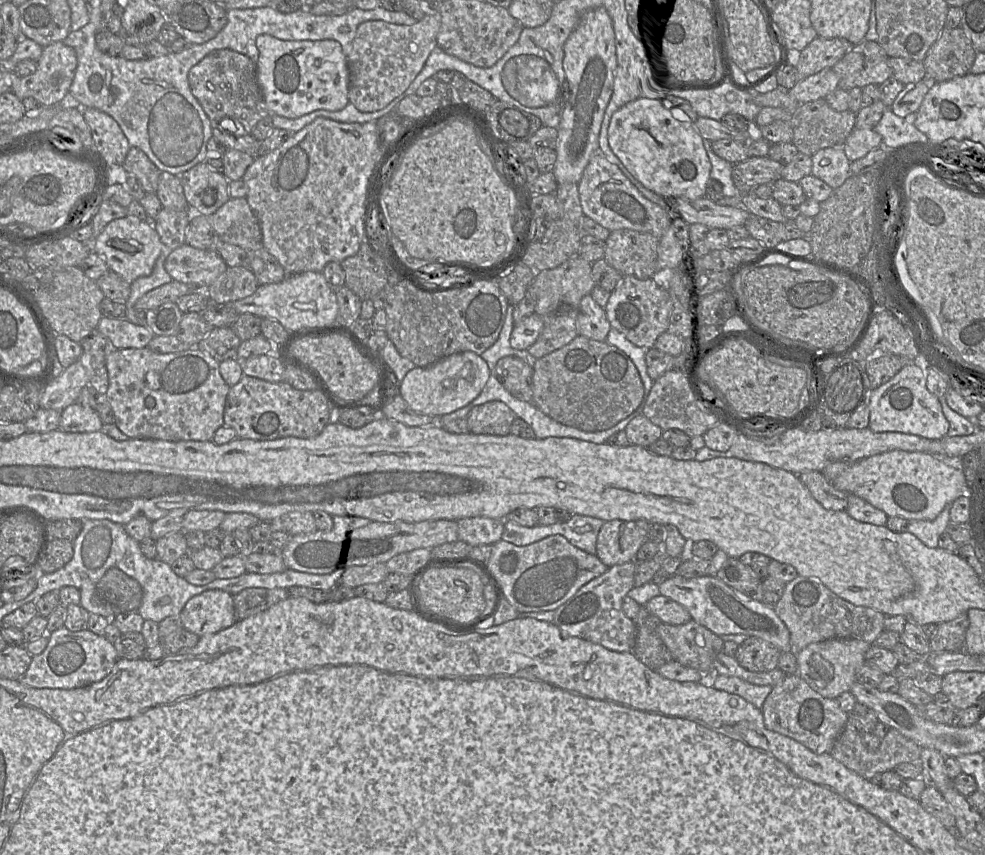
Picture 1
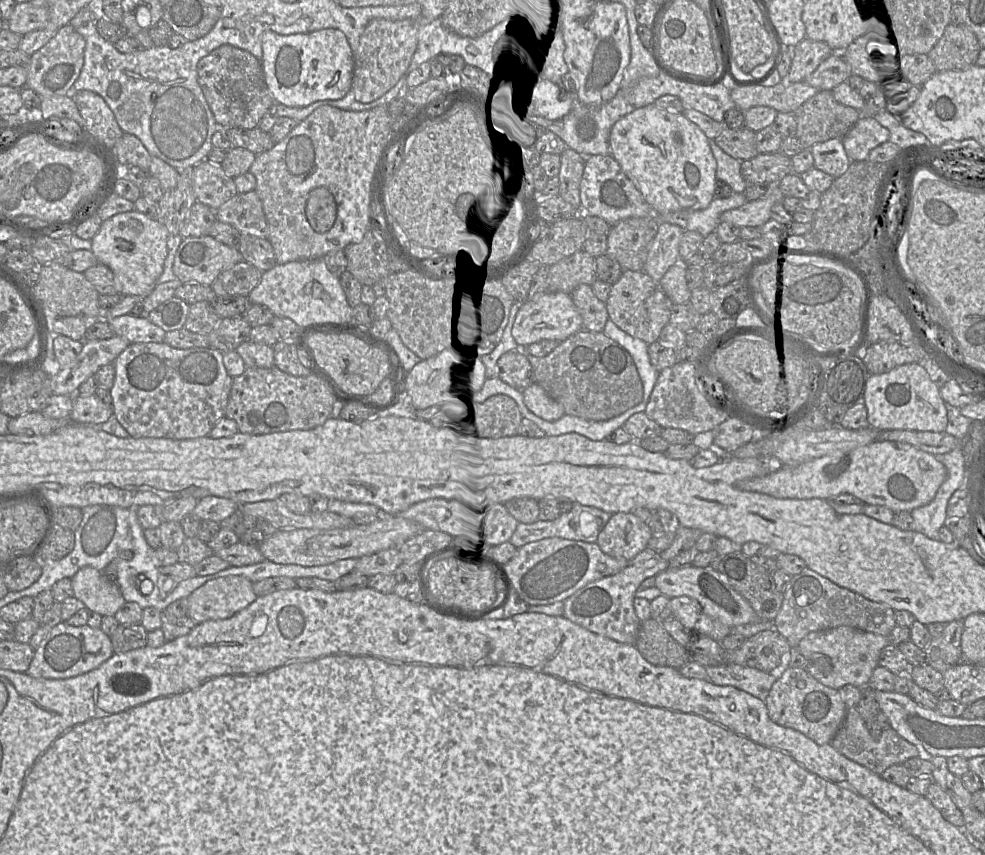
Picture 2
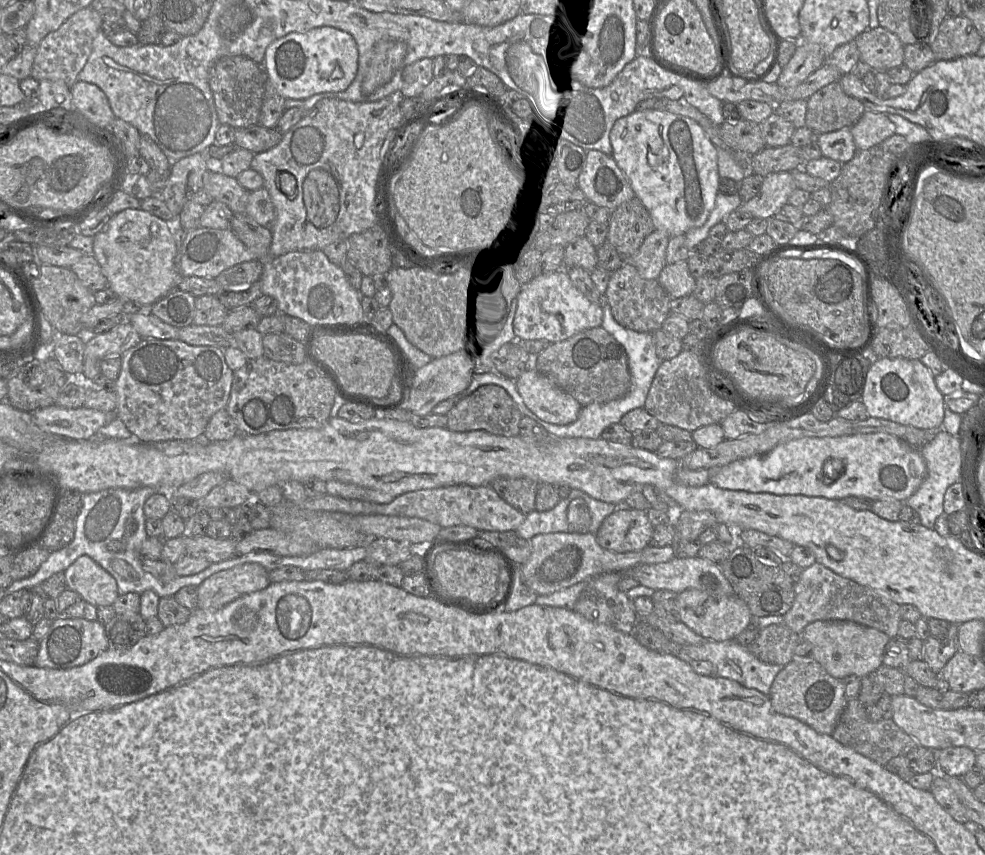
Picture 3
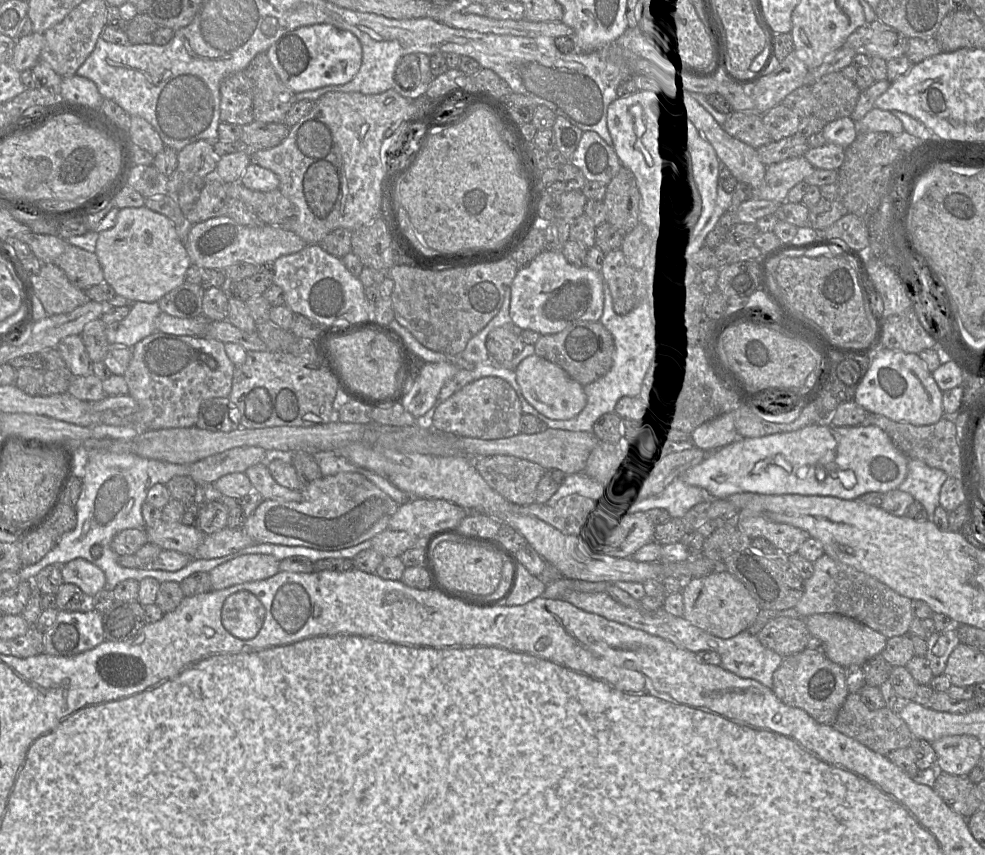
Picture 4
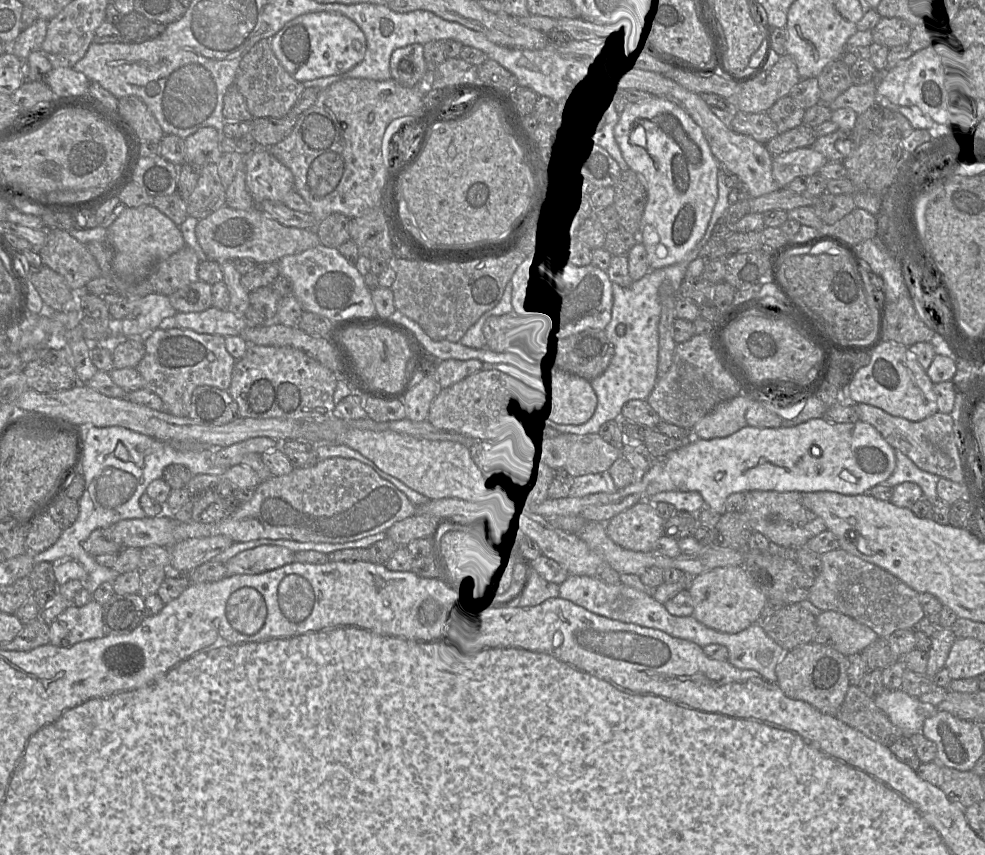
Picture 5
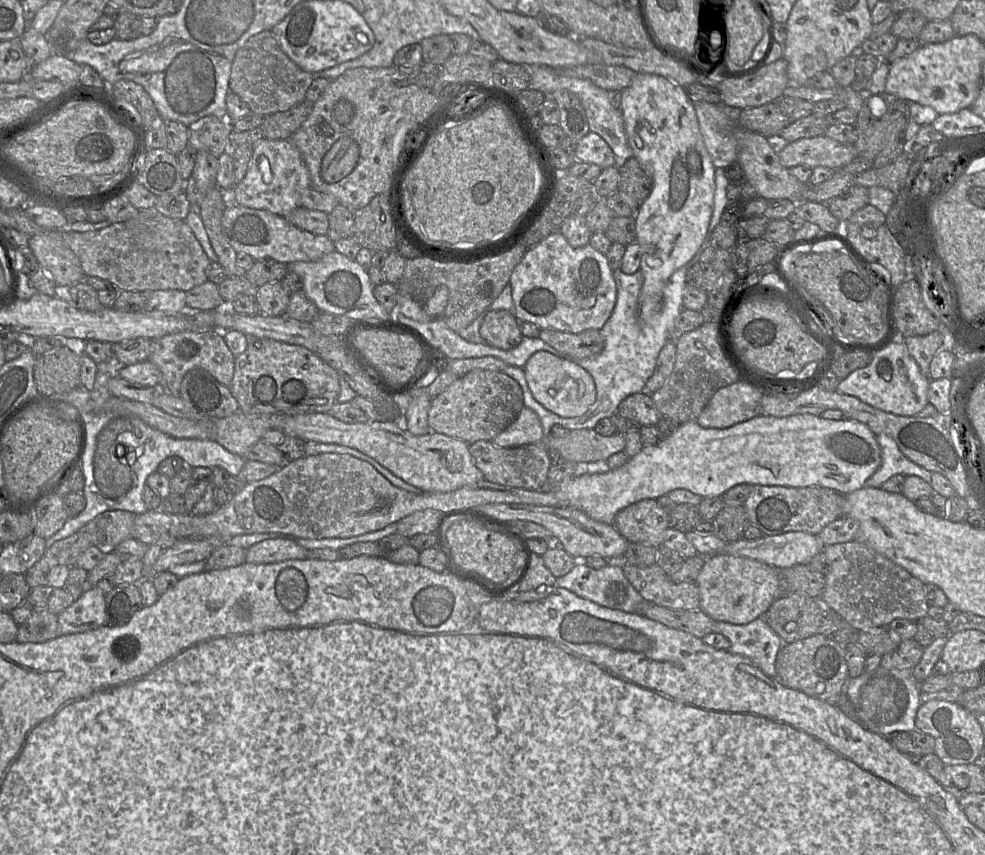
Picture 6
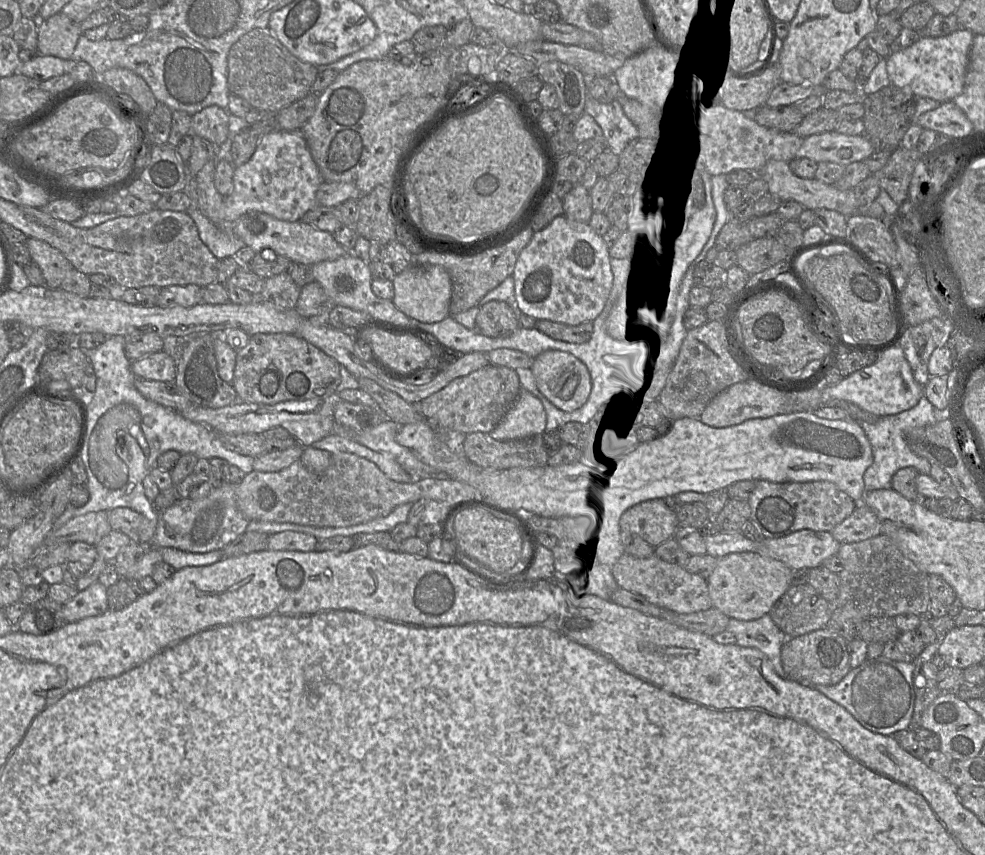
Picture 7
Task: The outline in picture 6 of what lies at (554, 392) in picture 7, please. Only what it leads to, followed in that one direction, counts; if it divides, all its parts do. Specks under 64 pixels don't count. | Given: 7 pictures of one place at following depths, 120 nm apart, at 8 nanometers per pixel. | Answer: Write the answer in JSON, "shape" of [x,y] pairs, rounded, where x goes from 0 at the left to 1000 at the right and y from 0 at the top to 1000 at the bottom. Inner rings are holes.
{"shape":[[[549,409],[539,415],[531,432],[543,468],[569,488],[590,487],[605,468],[605,453],[602,441],[584,421]]]}

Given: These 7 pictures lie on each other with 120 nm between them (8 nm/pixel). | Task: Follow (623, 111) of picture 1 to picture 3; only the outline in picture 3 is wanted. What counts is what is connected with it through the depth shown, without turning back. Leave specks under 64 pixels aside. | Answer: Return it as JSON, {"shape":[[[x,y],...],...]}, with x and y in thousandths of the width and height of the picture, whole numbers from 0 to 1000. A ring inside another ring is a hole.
{"shape":[[[645,129],[623,144],[619,153],[619,166],[622,173],[621,184],[638,208],[645,229],[657,244],[665,269],[675,271],[679,277],[685,277],[695,275],[701,269],[713,264],[718,258],[726,241],[731,206],[729,204],[728,193],[728,172],[721,165],[714,150],[708,143],[698,137],[683,133],[675,129]]]}

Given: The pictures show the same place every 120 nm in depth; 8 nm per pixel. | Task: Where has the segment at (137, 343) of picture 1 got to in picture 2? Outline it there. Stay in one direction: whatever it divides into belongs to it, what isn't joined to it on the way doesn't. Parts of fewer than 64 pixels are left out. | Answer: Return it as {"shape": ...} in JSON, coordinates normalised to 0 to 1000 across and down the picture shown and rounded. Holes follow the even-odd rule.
{"shape":[[[133,367],[117,372],[109,372],[117,392],[137,401],[163,401],[166,399],[169,387],[155,379],[151,372],[138,371]]]}

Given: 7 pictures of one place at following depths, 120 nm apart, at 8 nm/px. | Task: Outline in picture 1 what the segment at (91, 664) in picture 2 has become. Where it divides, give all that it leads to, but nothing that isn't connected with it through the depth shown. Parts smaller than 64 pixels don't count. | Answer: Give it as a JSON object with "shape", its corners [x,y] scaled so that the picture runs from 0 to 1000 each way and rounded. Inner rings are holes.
{"shape":[[[66,732],[50,742],[46,760],[32,766],[27,785],[18,794],[20,799],[32,805],[76,806],[86,804],[106,794],[120,772],[115,752],[90,736],[71,738]]]}

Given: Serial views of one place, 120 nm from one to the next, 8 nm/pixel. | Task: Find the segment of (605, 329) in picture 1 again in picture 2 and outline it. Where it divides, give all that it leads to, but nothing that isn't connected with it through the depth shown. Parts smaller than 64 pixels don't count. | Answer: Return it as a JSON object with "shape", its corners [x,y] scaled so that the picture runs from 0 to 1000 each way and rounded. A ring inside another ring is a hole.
{"shape":[[[598,332],[587,333],[580,343],[581,351],[589,366],[592,384],[600,388],[612,388],[617,366],[615,356],[603,344]]]}

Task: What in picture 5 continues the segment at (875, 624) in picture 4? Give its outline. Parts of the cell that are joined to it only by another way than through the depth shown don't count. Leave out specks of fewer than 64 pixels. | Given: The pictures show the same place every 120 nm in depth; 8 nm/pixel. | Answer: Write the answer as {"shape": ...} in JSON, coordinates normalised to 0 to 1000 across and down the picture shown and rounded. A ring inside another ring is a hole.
{"shape":[[[854,641],[834,649],[835,665],[826,676],[820,702],[834,715],[849,715],[885,736],[892,745],[902,745],[913,736],[926,736],[939,718],[934,706],[934,694],[897,664],[878,656]]]}

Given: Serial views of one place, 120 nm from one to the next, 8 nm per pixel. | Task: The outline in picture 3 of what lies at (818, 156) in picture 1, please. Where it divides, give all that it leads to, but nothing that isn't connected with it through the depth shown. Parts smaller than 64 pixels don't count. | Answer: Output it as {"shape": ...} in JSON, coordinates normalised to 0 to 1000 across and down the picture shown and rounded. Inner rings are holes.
{"shape":[[[864,150],[829,158],[829,166],[836,184],[854,192],[863,188],[870,178]]]}

